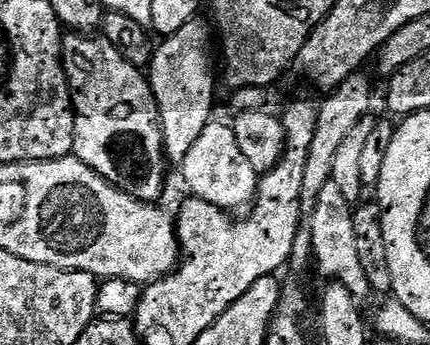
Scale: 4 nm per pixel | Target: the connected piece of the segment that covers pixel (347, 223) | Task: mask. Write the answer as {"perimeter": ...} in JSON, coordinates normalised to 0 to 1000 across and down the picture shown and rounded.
{"perimeter":[[[765,525],[760,542],[751,542],[751,554],[742,559],[742,588],[716,638],[714,661],[728,681],[733,780],[737,768],[740,786],[765,803],[756,809],[807,832],[807,843],[816,843],[821,861],[847,867],[849,858],[860,858],[863,841],[853,820],[853,797],[844,786],[844,762],[835,762],[821,609],[823,597],[812,594],[807,577],[798,577],[788,542],[779,542],[779,530]]]}

